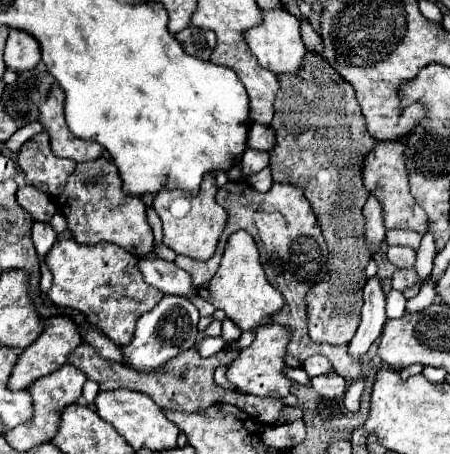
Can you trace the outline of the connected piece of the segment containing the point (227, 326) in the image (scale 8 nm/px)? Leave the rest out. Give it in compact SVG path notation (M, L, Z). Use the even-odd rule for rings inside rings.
M223 319L223 323L221 323L221 337L227 341L227 343L231 343L231 341L237 341L239 339L239 335L241 335L241 331L239 331L239 327L235 327L235 323L231 321L231 319Z

